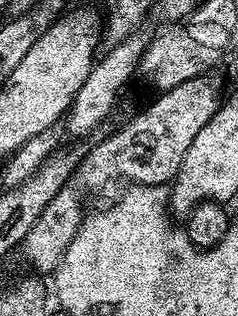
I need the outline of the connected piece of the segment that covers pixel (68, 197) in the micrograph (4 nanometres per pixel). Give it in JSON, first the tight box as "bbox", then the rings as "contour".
{"bbox":[18,75,222,275],"contour":[[[208,75],[189,77],[186,83],[161,92],[121,129],[114,130],[109,137],[102,138],[96,146],[92,145],[87,150],[76,166],[75,174],[69,177],[54,199],[50,200],[18,246],[18,253],[24,256],[25,263],[32,268],[29,270],[40,275],[56,272],[58,263],[68,250],[68,244],[78,231],[82,220],[80,204],[87,197],[92,201],[100,201],[107,193],[115,194],[127,185],[167,186],[176,178],[178,167],[182,167],[182,159],[190,148],[190,143],[194,143],[194,135],[198,135],[198,131],[210,123],[222,104],[220,89],[210,78]]]}

